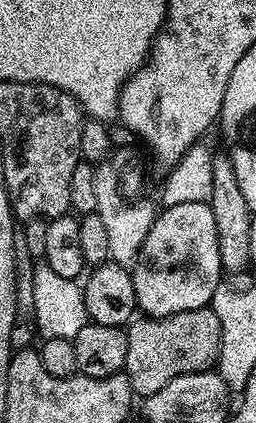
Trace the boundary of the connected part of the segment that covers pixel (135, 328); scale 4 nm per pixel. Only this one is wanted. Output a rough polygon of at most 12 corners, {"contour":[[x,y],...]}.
{"contour":[[209,306],[136,318],[123,375],[143,398],[207,372],[222,326]]}

